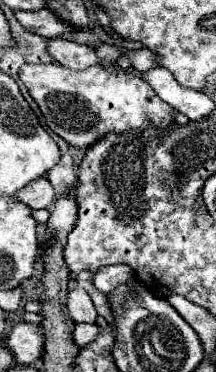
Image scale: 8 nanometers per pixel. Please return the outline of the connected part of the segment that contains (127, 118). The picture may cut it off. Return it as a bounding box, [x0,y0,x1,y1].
[19,43,177,149]

